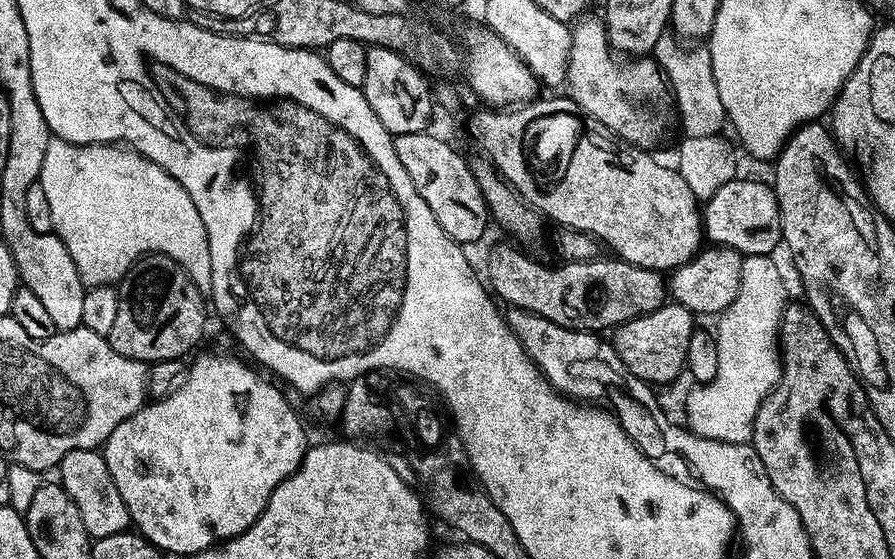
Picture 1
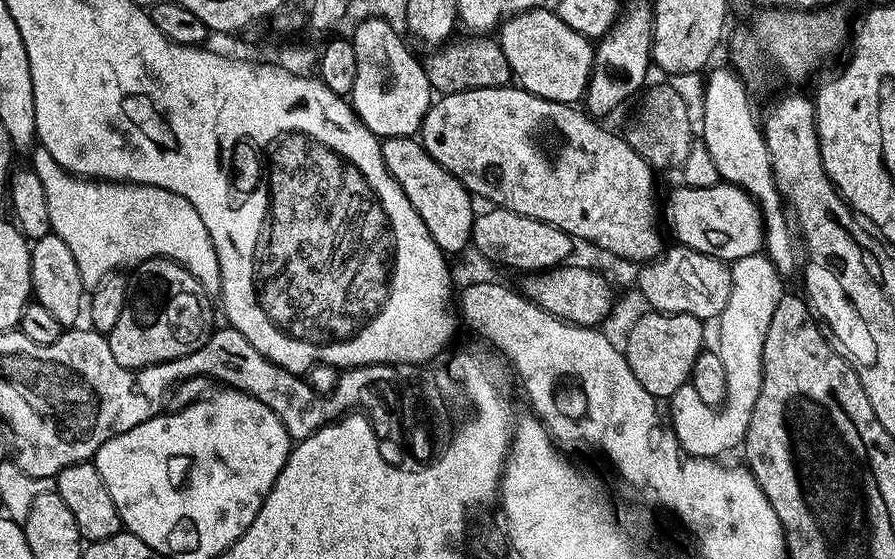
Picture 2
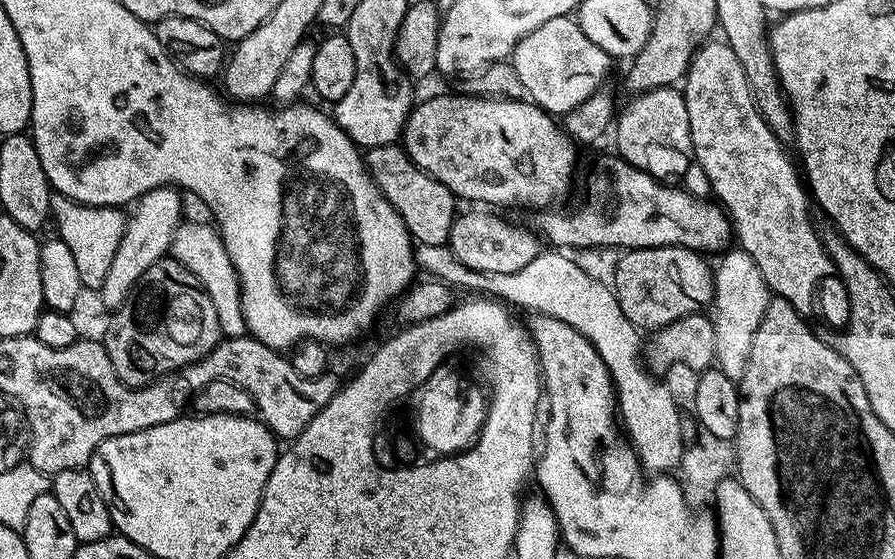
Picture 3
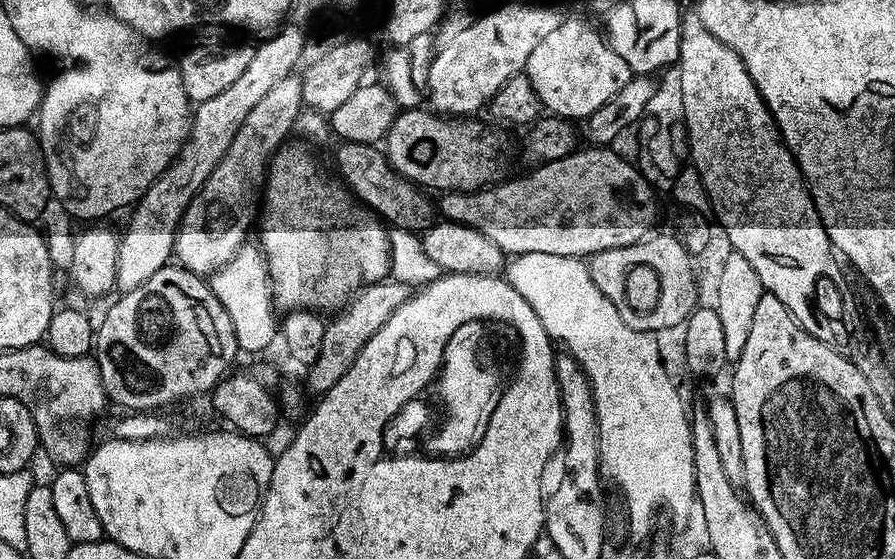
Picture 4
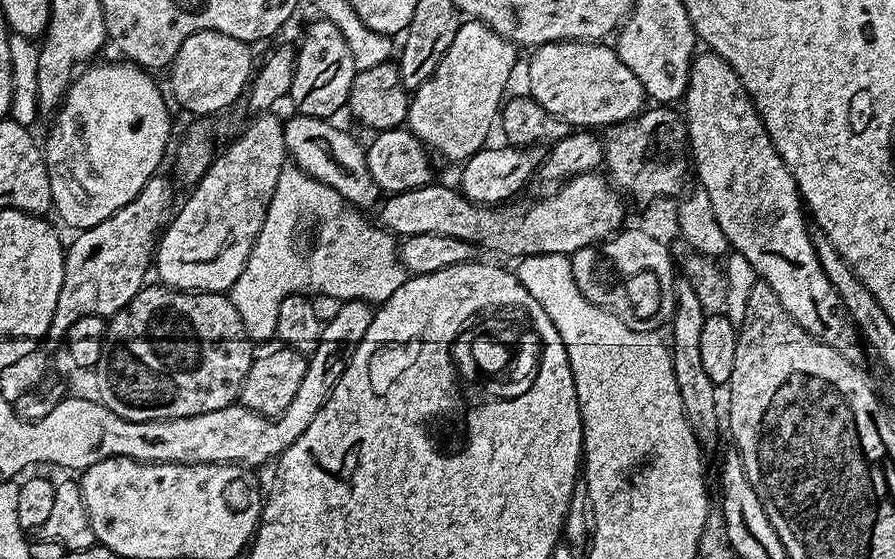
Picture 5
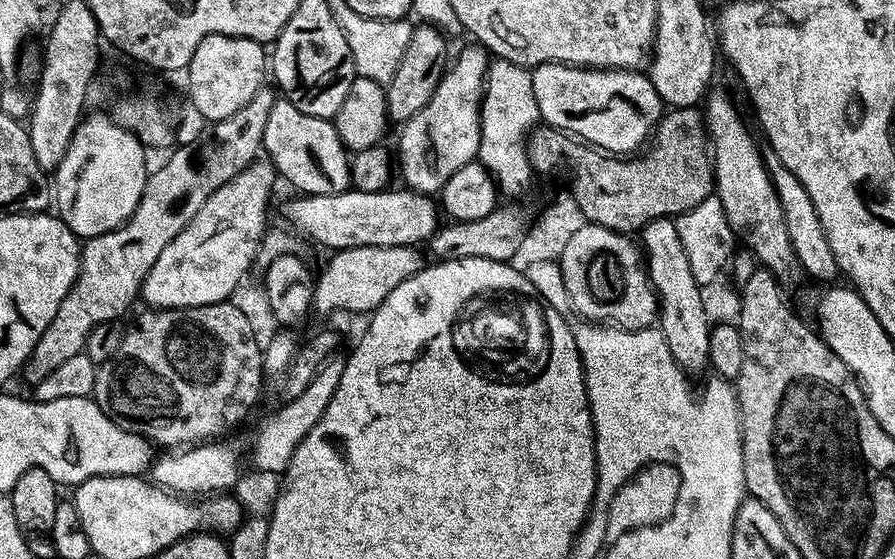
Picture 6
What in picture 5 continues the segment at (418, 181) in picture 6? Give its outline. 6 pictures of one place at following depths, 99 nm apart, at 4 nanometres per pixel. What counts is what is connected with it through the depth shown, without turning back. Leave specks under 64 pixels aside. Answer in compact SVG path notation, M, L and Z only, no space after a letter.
M465 19L433 76L411 93L407 127L424 143L424 147L435 155L437 152L438 155L457 162L469 160L478 149L489 143L488 135L492 128L494 132L497 127L500 109L506 99L504 87L516 68L516 52L517 45L497 34L490 25L483 24L481 20Z

